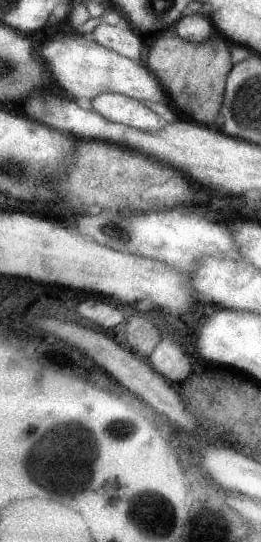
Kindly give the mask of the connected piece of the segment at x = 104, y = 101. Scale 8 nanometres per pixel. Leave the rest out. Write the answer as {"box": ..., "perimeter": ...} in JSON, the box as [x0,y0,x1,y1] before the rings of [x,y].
{"box":[92,93,165,133],"perimeter":[[[107,93],[97,97],[92,101],[92,108],[109,121],[145,133],[157,133],[165,125],[163,117],[150,109],[148,104],[119,93]]]}

